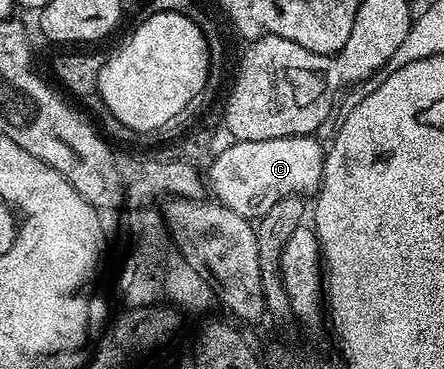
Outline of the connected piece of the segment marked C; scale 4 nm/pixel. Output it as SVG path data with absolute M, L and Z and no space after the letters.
M308 134L275 140L247 140L246 142L235 140L231 148L227 148L227 152L212 155L213 163L209 166L209 174L207 170L208 193L222 206L231 208L231 212L239 212L239 216L250 220L262 218L271 209L271 204L284 198L316 195L321 188L326 156L326 151L316 142L317 140L316 137Z

